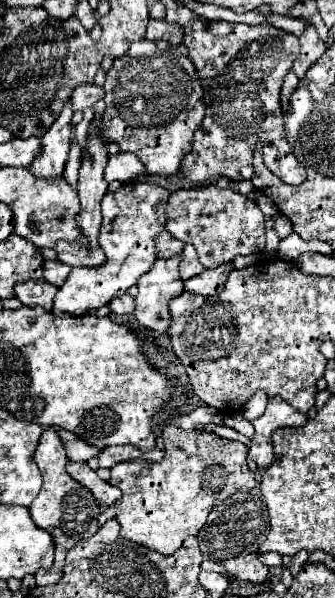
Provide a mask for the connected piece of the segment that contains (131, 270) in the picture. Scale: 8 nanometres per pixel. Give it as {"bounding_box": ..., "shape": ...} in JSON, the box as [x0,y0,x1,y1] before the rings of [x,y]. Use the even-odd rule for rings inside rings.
{"bounding_box":[52,182,168,316],"shape":[[[132,182],[122,184],[116,192],[108,192],[102,200],[102,228],[98,242],[106,254],[106,264],[100,268],[76,268],[70,272],[68,280],[54,298],[52,312],[56,316],[86,316],[86,310],[98,310],[108,306],[112,298],[126,294],[130,286],[146,274],[154,260],[154,238],[164,230],[164,212],[168,202],[168,190],[152,182]]]}

